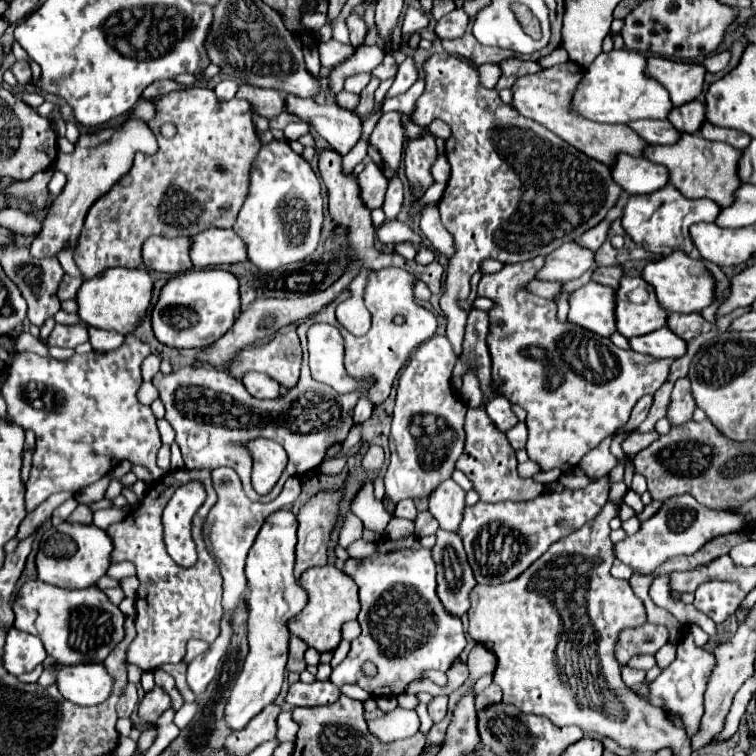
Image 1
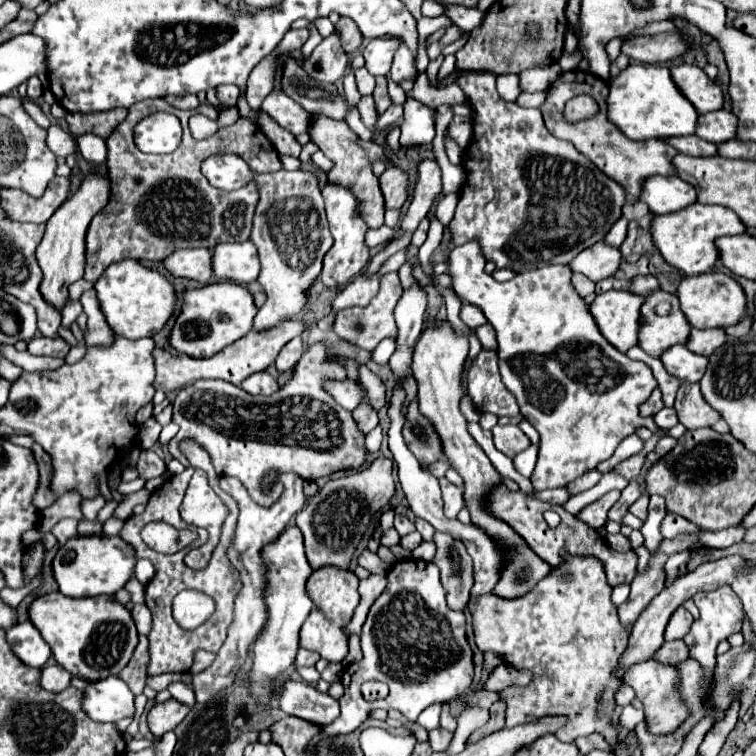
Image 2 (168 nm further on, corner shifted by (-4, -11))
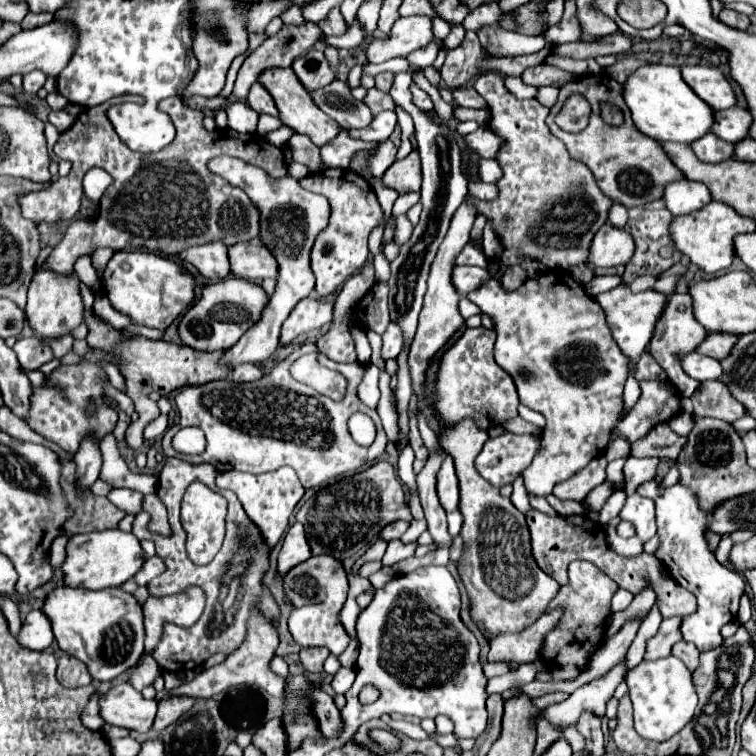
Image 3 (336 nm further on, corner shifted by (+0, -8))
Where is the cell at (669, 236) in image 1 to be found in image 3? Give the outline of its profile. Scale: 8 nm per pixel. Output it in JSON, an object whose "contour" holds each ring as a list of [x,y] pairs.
{"contour":[[[711,202],[693,214],[675,216],[671,224],[671,238],[677,250],[687,254],[693,264],[697,264],[701,270],[709,274],[725,270],[737,260],[733,238],[743,232],[755,232],[755,220],[749,216],[737,214],[731,206],[723,202]]]}

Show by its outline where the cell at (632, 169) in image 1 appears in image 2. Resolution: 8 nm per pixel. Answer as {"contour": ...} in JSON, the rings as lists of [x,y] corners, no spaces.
{"contour":[[[657,175],[641,183],[639,201],[645,201],[649,211],[655,215],[673,213],[695,203],[695,189],[677,175],[673,177]]]}

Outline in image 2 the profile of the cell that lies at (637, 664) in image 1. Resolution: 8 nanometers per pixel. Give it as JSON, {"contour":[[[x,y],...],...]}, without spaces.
{"contour":[[[653,659],[629,667],[627,673],[623,675],[623,683],[633,687],[637,699],[645,705],[645,721],[649,725],[649,731],[655,735],[665,735],[665,733],[675,731],[677,725],[681,721],[685,721],[685,717],[687,717],[685,707],[679,703],[679,695],[675,691],[675,681],[677,681],[675,667],[661,665]]]}

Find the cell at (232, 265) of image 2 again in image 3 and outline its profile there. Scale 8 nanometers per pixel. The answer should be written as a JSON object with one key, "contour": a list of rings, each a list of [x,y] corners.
{"contour":[[[259,238],[229,246],[229,262],[231,272],[237,278],[251,282],[277,278],[277,260]]]}

